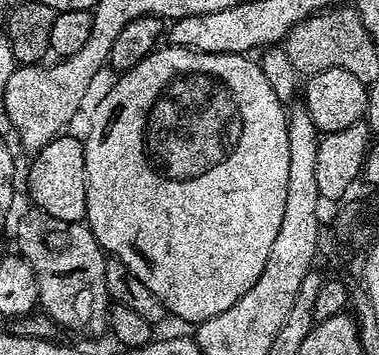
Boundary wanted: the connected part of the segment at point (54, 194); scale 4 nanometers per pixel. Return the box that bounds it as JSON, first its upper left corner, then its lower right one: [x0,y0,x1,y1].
[28,134,88,224]

